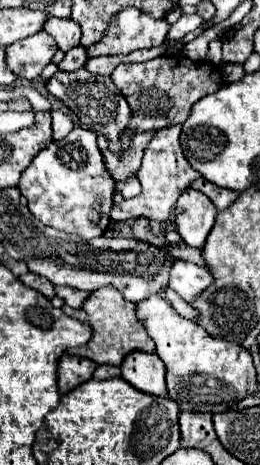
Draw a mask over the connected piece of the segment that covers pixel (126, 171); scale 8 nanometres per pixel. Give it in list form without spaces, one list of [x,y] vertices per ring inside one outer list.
[[[152,131],[134,135],[132,145],[128,149],[122,149],[120,153],[104,151],[104,161],[106,161],[106,167],[108,167],[110,175],[114,177],[114,181],[128,181],[130,177],[136,175],[136,171],[140,169],[144,147],[152,139],[152,135],[154,135]]]

